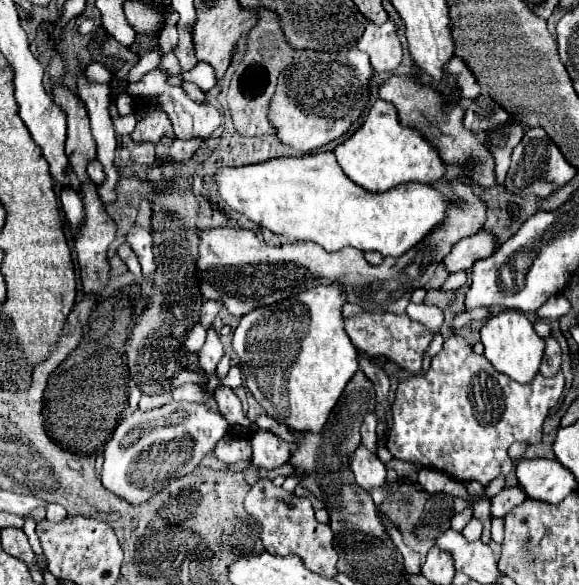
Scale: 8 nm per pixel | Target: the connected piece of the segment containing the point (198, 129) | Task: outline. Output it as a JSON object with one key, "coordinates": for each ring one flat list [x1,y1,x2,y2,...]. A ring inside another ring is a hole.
{"coordinates":[[155,67,147,75,143,75,143,79,139,79,135,83,129,83,129,95,155,99,159,103,159,107,169,115,169,119,173,123,173,129,175,129,175,135,179,139,203,139,203,141,207,141,211,137,211,133,215,131,215,127,221,123,221,113,209,103,199,105,199,103,191,101,187,97,187,93,183,91,183,87,181,85,179,87,169,85,167,77,169,77,169,73,163,67]]}

